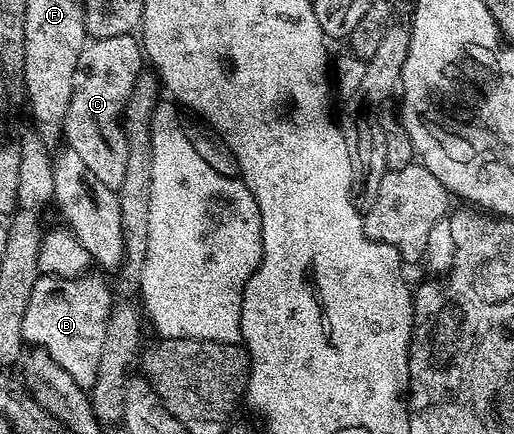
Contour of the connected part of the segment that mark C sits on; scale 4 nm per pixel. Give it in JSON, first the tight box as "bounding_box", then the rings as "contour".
{"bounding_box":[64,34,144,192],"contour":[[[134,34],[93,39],[82,50],[76,64],[70,107],[66,113],[64,142],[88,164],[97,179],[106,182],[108,188],[117,192],[124,181],[128,161],[123,110],[133,85],[143,70],[144,51]]]}

